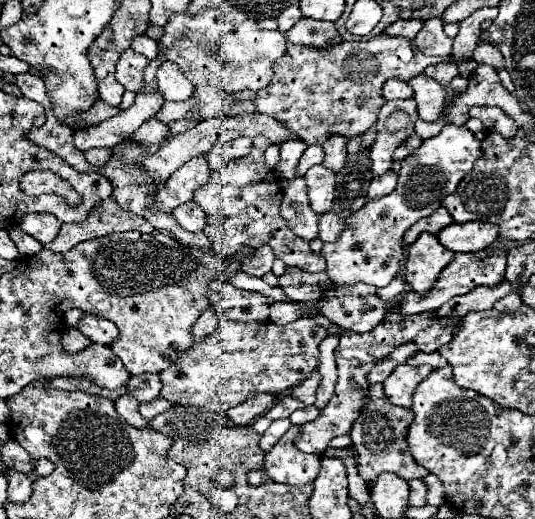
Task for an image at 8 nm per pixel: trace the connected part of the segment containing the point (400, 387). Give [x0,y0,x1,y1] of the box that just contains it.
[382,365,434,407]

